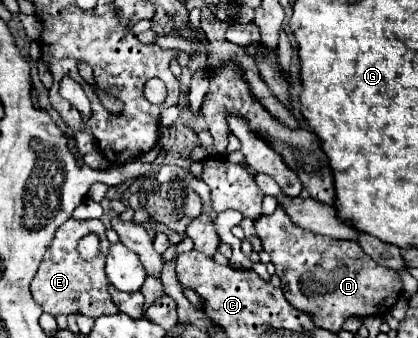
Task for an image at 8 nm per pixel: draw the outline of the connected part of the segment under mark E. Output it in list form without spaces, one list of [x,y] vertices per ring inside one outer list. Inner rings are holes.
[[[76,218],[66,220],[56,230],[54,240],[50,242],[44,254],[44,260],[40,262],[40,270],[30,284],[32,296],[42,306],[42,310],[52,316],[84,314],[90,318],[120,312],[108,296],[108,276],[104,272],[104,256],[108,254],[108,248],[110,248],[110,242],[106,240],[104,224],[100,220],[76,220]],[[86,234],[96,234],[100,238],[100,254],[94,260],[80,258],[76,250],[80,238],[84,238]]]

